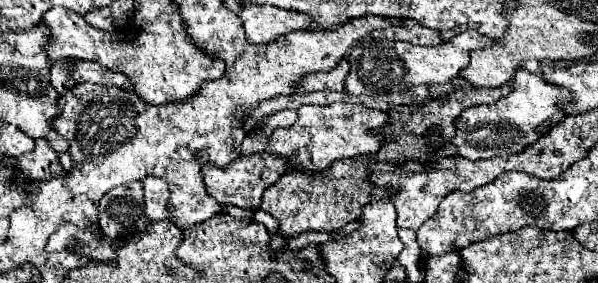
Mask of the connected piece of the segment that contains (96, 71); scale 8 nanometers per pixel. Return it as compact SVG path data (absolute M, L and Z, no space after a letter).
M79 59L71 69L73 69L73 79L79 83L91 81L97 85L115 85L115 87L127 89L127 91L133 89L133 83L127 81L127 77L123 77L123 73L109 71L109 69L101 67L99 63L93 63L93 61Z

